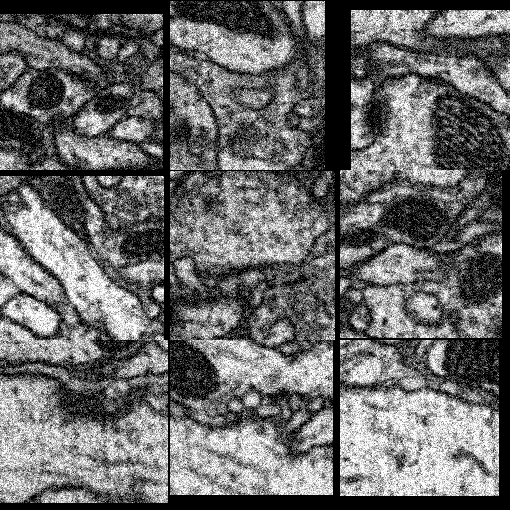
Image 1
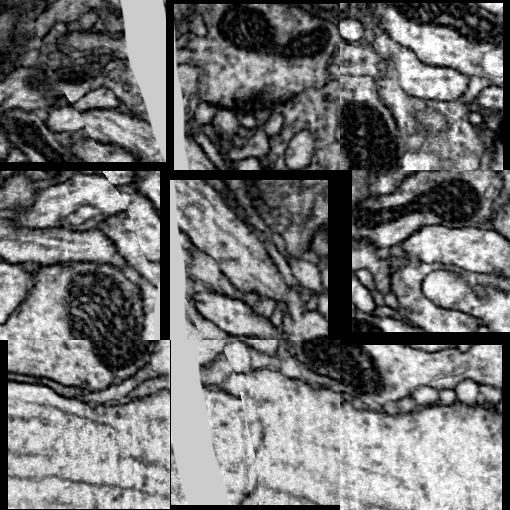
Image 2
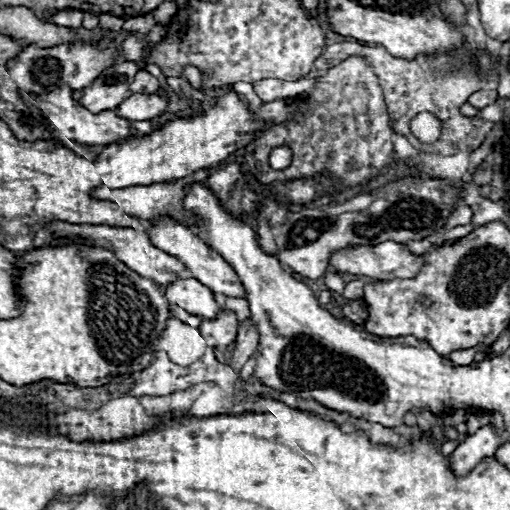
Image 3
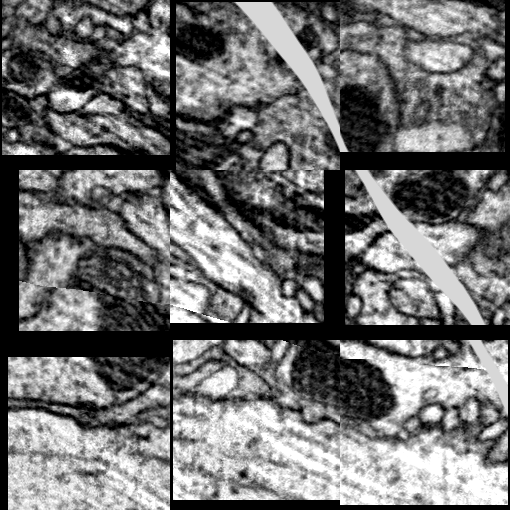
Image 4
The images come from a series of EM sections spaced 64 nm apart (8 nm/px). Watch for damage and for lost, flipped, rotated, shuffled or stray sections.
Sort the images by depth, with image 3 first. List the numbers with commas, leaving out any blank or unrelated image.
3, 1, 4, 2

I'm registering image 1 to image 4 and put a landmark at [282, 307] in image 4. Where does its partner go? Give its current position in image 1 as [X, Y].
[145, 329]

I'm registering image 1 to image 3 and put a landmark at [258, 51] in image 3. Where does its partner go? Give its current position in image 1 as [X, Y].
[259, 230]

